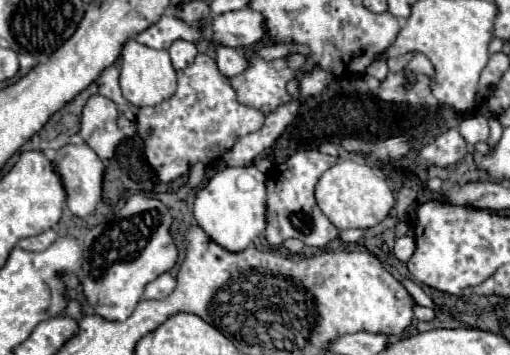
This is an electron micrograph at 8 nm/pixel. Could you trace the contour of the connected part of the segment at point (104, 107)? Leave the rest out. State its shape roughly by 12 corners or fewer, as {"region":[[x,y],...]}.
{"region":[[89,98],[79,134],[101,160],[109,160],[123,132],[117,106]]}

